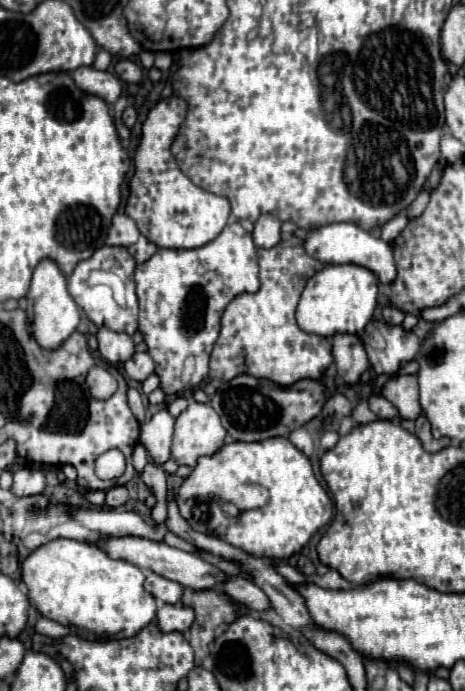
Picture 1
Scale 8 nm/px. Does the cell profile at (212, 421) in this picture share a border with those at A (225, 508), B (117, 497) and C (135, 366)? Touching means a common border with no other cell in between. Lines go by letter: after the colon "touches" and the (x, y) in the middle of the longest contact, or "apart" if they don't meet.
A: touches (208, 455)
B: apart
C: apart

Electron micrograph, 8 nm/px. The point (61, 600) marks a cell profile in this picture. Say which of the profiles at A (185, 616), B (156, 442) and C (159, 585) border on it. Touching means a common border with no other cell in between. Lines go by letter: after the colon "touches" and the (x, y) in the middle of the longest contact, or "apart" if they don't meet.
A: touches (155, 612)
B: apart
C: touches (147, 590)

